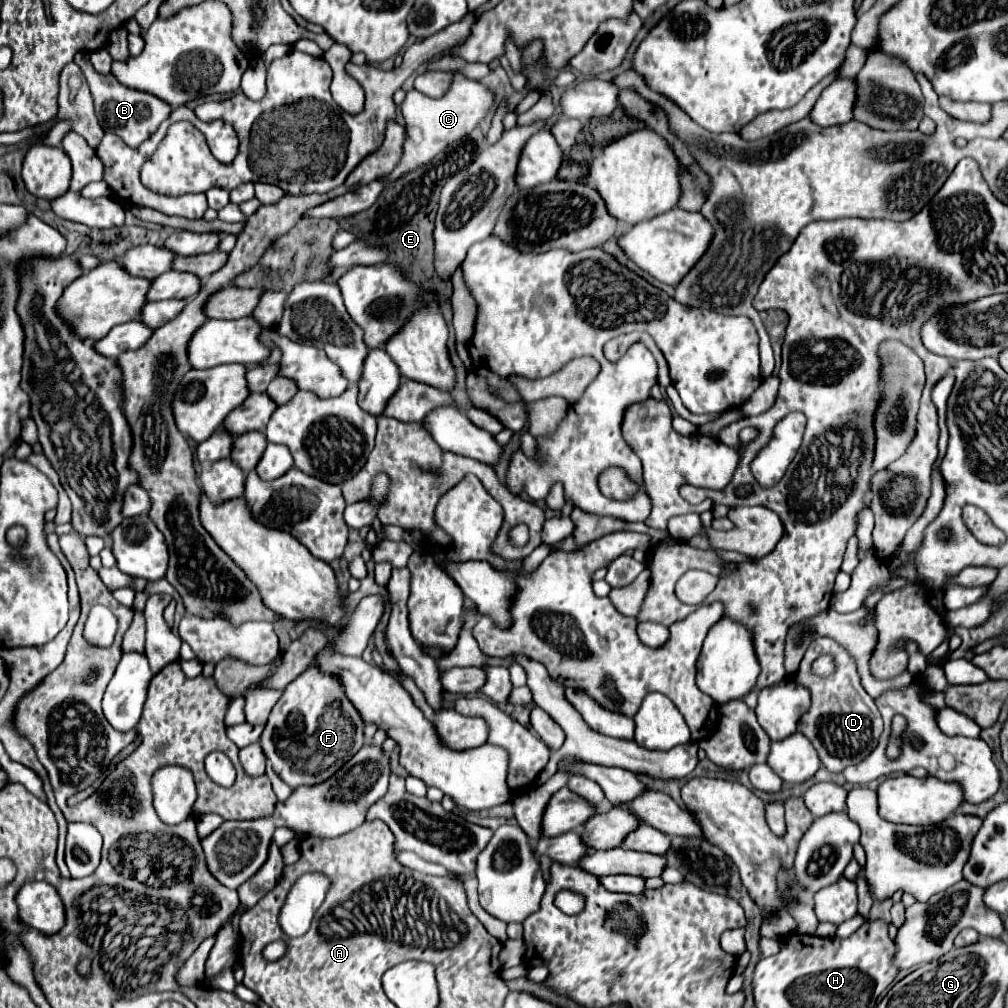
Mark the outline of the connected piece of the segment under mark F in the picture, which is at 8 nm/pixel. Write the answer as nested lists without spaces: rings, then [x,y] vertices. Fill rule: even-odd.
[[[311,664],[285,688],[283,696],[273,706],[259,744],[279,778],[291,788],[297,788],[299,784],[319,784],[319,780],[327,780],[335,774],[337,768],[363,746],[363,726],[365,724],[359,720],[355,708],[351,708],[351,702],[339,692],[339,684],[335,684],[331,676],[323,676],[323,672]]]

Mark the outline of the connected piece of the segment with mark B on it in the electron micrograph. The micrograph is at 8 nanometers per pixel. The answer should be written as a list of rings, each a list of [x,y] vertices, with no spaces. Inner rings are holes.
[[[77,54],[75,62],[83,70],[85,80],[89,84],[89,90],[93,96],[93,106],[95,106],[95,116],[97,116],[101,128],[105,132],[117,134],[127,146],[139,146],[171,114],[171,106],[167,102],[159,100],[157,96],[151,96],[151,94],[139,92],[139,90],[131,90],[131,88],[119,84],[115,80],[115,76],[111,76],[111,74],[107,74],[107,76],[97,74],[89,62],[89,54]]]

